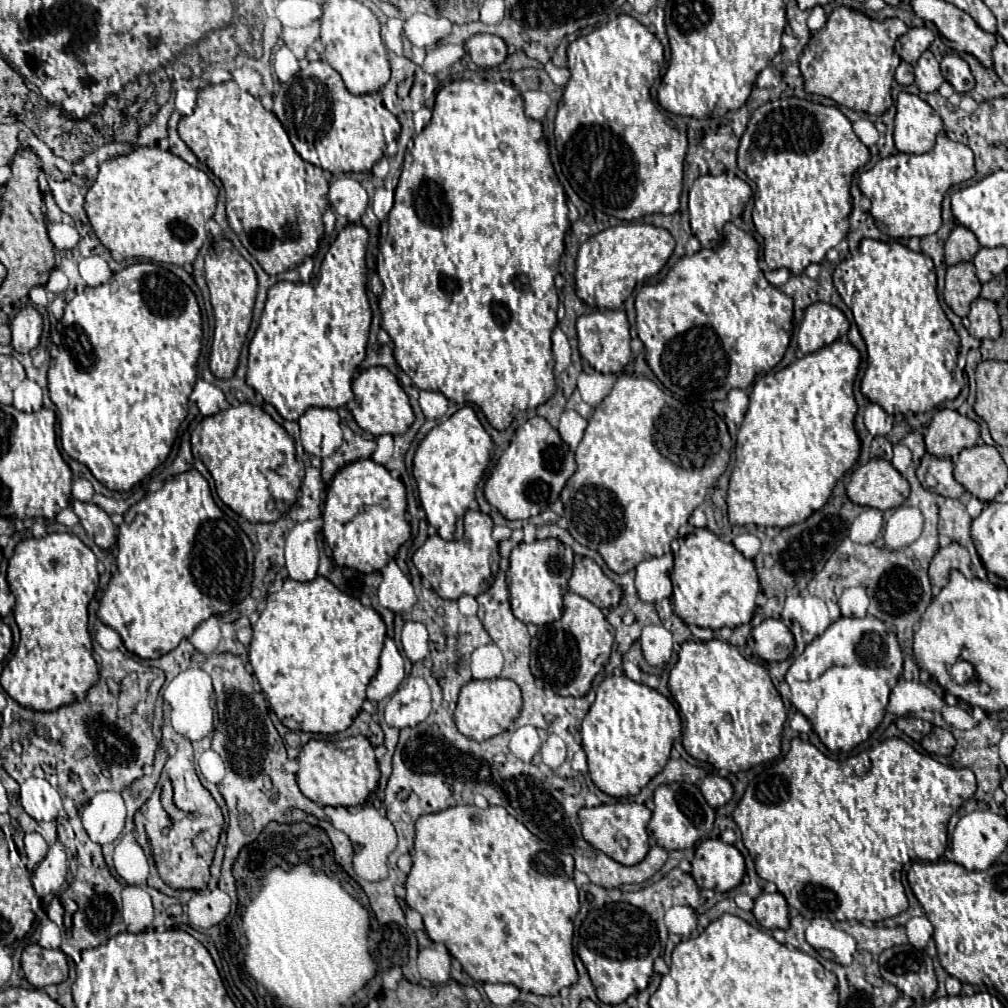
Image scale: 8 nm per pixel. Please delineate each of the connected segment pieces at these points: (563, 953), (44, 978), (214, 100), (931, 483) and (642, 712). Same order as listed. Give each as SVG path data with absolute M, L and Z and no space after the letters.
M453 806L443 812L425 814L417 820L415 830L415 856L413 866L405 882L407 896L405 902L409 908L417 910L423 916L425 932L433 942L443 944L453 958L457 958L463 966L463 970L477 982L501 982L501 984L513 984L519 990L533 992L539 996L555 996L561 988L573 986L577 982L577 970L573 962L573 918L579 912L579 892L573 884L573 858L569 854L561 854L553 850L549 844L541 842L537 836L533 836L517 818L513 818L505 808L501 806L489 806L485 810L477 806Z
M29 944L21 956L21 968L33 988L61 984L67 978L67 956L61 950L47 950Z
M235 82L207 86L197 96L197 106L191 116L181 118L179 136L191 152L203 162L221 182L227 194L227 220L247 252L261 268L275 276L297 268L307 256L313 256L319 238L323 236L323 214L327 210L329 182L319 166L305 162L289 142L285 128L273 112L267 112L257 98L239 90Z
M925 454L921 458L921 466L917 468L917 478L923 488L941 494L945 498L959 498L965 488L955 482L953 478L953 464L945 458L935 458Z
M607 676L599 688L597 688L597 698L591 704L587 716L583 718L581 724L581 746L587 754L589 762L589 776L593 784L613 796L613 798L623 798L623 796L637 796L647 782L663 770L663 766L669 760L669 752L673 748L673 740L681 734L681 718L677 708L657 690L633 682L627 676Z

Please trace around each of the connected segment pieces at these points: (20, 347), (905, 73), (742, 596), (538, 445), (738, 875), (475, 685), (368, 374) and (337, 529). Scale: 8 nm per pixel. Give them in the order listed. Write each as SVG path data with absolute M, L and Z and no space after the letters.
M25 306L19 310L19 314L13 318L11 322L11 346L15 352L19 354L27 354L33 348L37 348L39 344L39 336L43 330L43 320L39 316L39 312L35 310L35 306Z
M901 62L899 68L895 70L895 80L905 86L905 84L913 84L913 66L907 62Z
M707 528L695 530L681 540L681 548L674 559L671 574L673 592L671 602L675 614L685 624L701 628L735 628L747 624L755 612L755 598L759 594L759 580L751 560L747 560L733 544L719 540Z
M541 416L527 420L517 432L509 448L501 454L497 466L485 482L487 502L507 520L529 520L545 512L559 500L569 476L577 470L571 448L561 440L557 430Z
M705 840L705 842L701 842L697 846L697 850L695 850L695 858L697 858L695 862L699 862L703 888L709 888L713 892L727 892L727 890L735 888L745 876L745 862L743 862L741 852L735 846L725 844L721 840Z
M503 678L471 680L459 692L459 700L457 700L457 708L455 708L457 730L463 736L477 740L477 742L489 740L511 728L511 724L515 722L515 718L521 712L521 704L523 704L521 690L513 680L503 680Z
M371 366L365 368L357 378L353 378L353 394L355 394L355 410L351 412L355 422L373 436L381 434L405 434L407 428L413 424L415 414L411 410L409 398L399 386L397 378L383 366Z
M369 458L339 468L327 488L323 514L323 534L327 546L333 550L335 564L363 574L379 572L411 536L411 528L405 520L405 508L405 486L381 464Z

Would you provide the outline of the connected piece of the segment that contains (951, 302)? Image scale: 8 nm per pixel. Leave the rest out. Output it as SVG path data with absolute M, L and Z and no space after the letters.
M961 262L947 268L945 278L945 304L957 314L967 316L971 302L979 296L981 282L975 276L975 266L971 262Z

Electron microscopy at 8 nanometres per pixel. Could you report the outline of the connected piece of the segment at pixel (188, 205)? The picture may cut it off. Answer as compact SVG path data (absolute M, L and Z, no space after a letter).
M157 146L135 148L127 156L111 158L101 164L95 184L85 196L85 212L91 220L91 226L101 240L101 244L111 252L111 256L121 262L125 258L145 258L151 262L169 262L183 266L193 262L199 248L203 246L207 232L203 224L213 218L217 204L217 188L209 176L175 154L161 150Z

